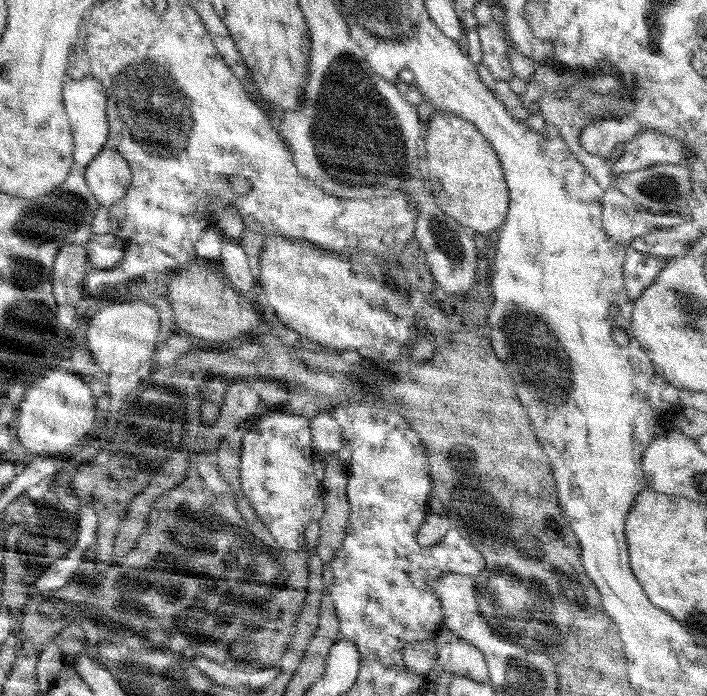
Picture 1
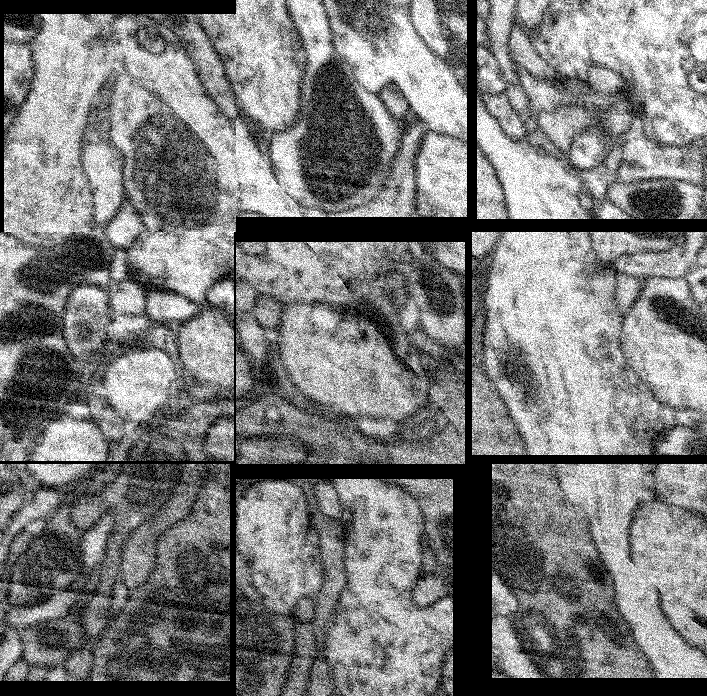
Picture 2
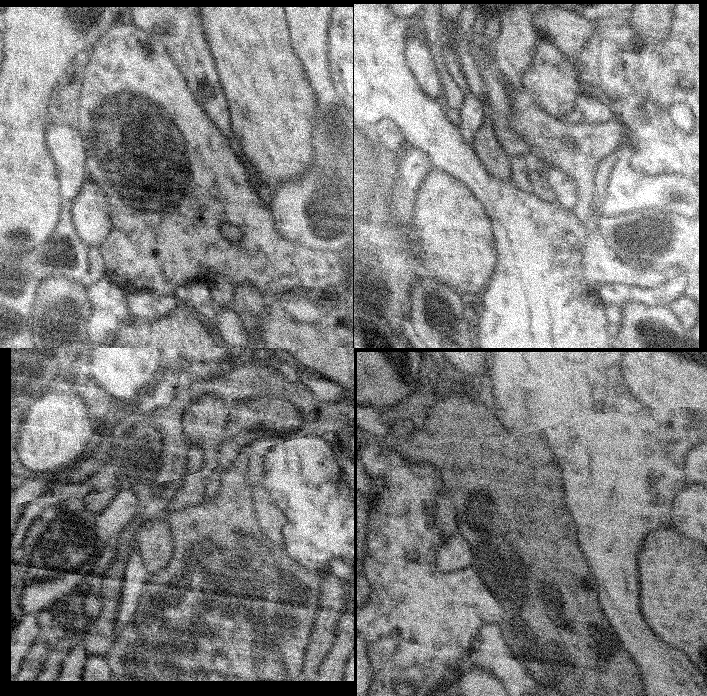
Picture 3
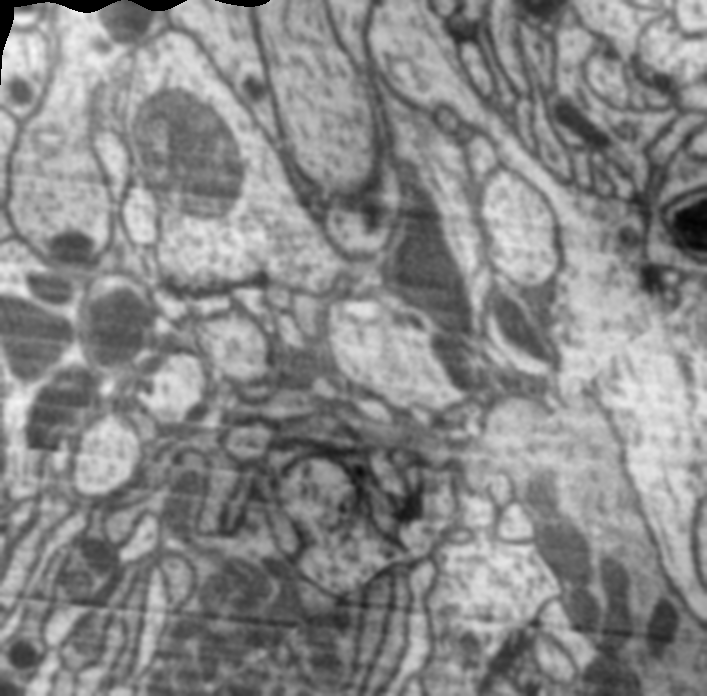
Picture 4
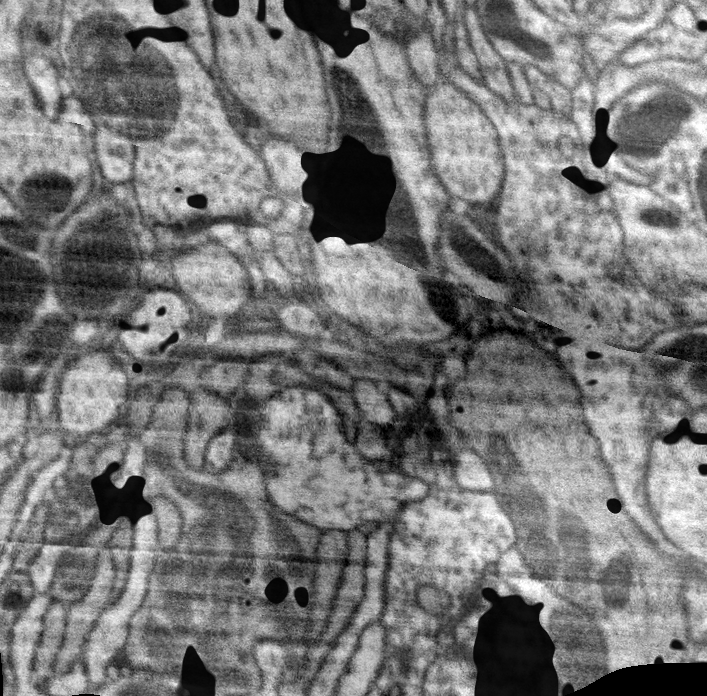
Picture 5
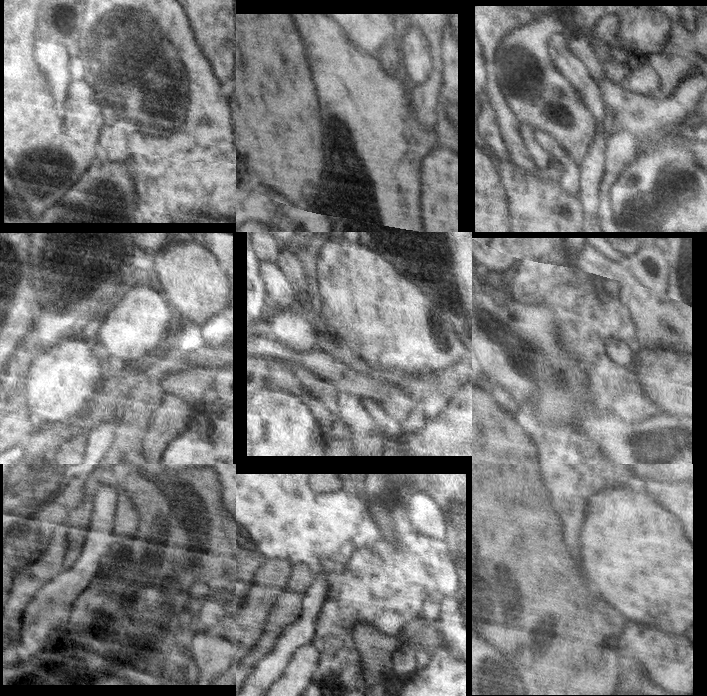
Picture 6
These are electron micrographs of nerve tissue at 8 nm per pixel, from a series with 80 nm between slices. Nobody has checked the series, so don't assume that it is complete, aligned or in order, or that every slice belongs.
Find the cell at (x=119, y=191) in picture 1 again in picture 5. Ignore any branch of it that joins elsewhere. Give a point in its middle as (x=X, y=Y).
(x=115, y=154)

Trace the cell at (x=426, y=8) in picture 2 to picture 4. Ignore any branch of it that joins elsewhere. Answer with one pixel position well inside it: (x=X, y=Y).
(x=471, y=56)

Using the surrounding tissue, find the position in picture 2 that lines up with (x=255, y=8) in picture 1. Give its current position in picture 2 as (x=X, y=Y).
(x=243, y=18)

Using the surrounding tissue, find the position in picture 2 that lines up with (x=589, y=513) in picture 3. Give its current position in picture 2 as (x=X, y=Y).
(x=577, y=481)

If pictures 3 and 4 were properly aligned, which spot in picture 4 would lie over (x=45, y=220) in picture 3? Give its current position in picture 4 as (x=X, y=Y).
(x=97, y=226)

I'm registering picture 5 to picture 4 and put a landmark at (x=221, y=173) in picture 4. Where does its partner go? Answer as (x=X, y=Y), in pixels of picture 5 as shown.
(x=158, y=96)

